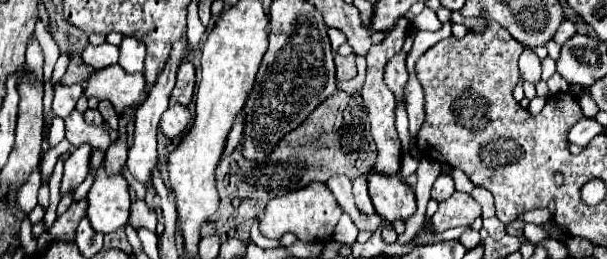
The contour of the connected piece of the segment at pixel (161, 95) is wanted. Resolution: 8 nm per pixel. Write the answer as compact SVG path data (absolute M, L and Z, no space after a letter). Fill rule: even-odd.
M181 38L181 42L173 46L173 56L169 56L171 60L169 60L169 64L165 64L165 72L161 72L161 76L157 78L157 86L153 88L153 94L149 94L149 98L137 108L137 114L135 114L135 132L133 132L135 138L133 138L133 146L129 150L127 168L133 174L133 178L139 180L145 188L153 188L153 170L159 164L159 156L157 156L157 128L159 128L159 118L161 118L161 114L169 106L169 96L171 96L171 90L175 86L175 72L177 72L177 66L181 64L185 48L187 48L187 38Z

